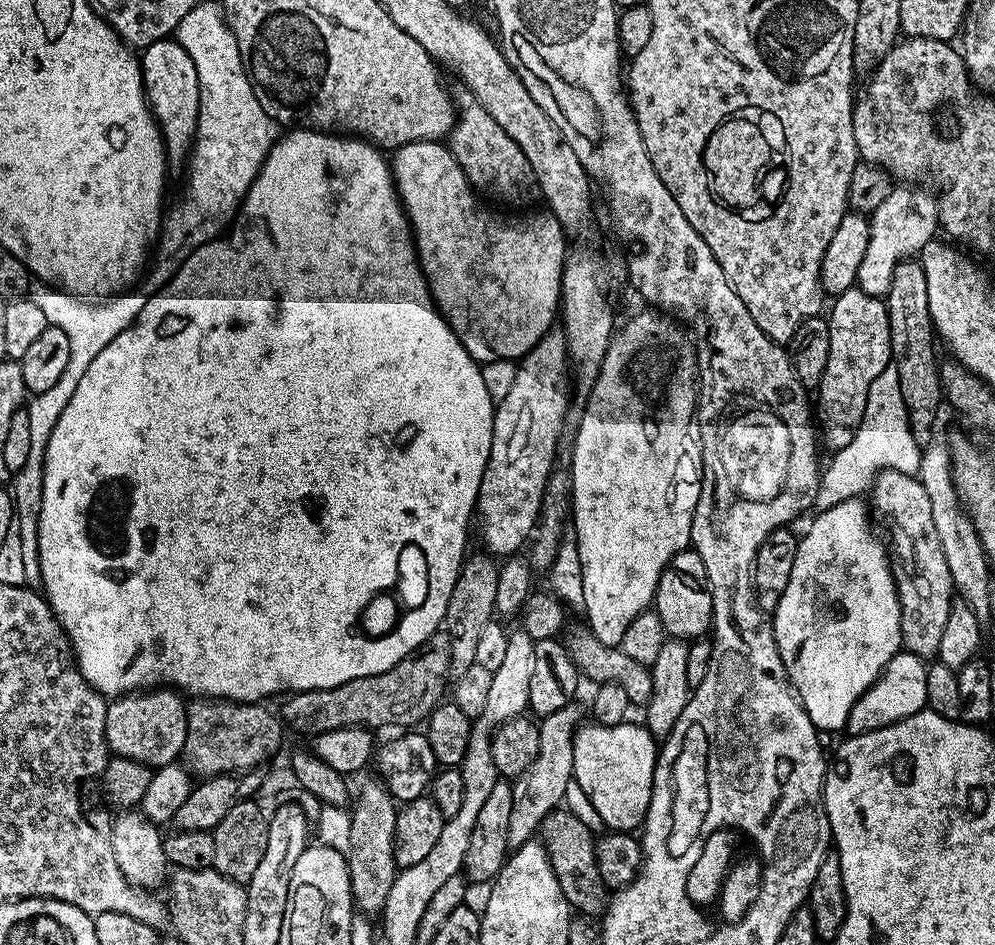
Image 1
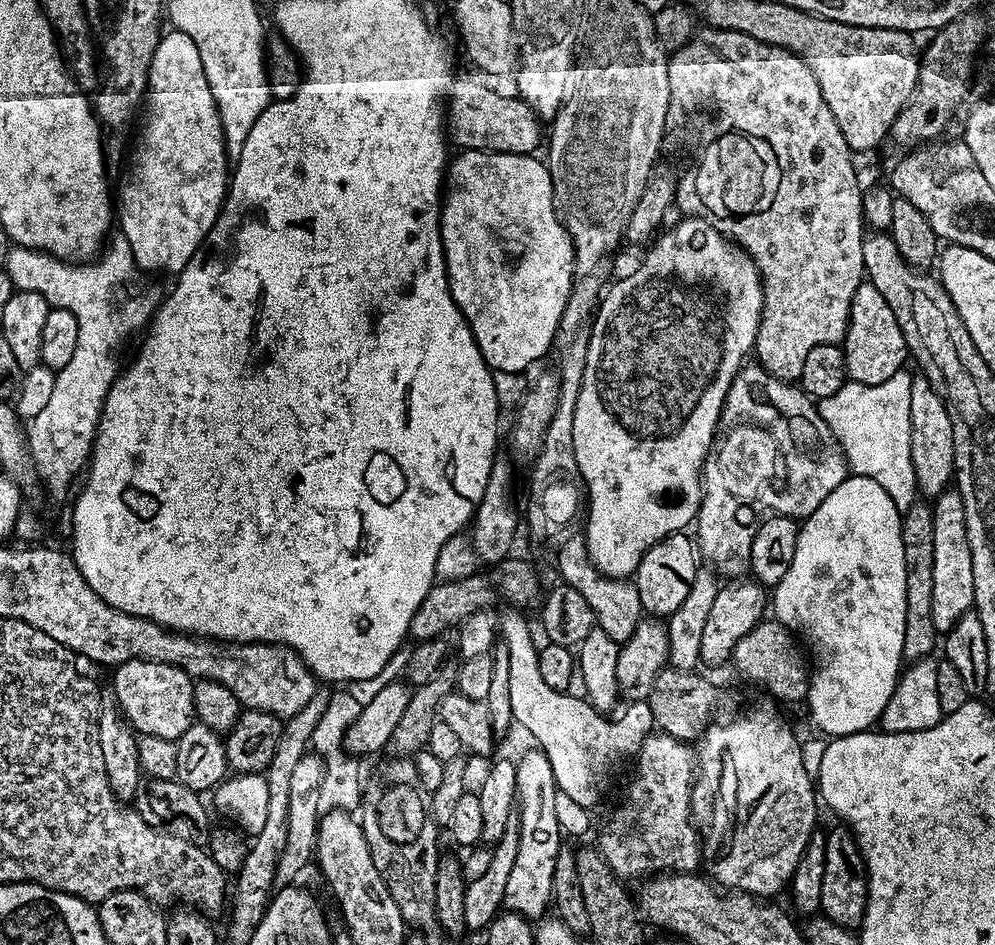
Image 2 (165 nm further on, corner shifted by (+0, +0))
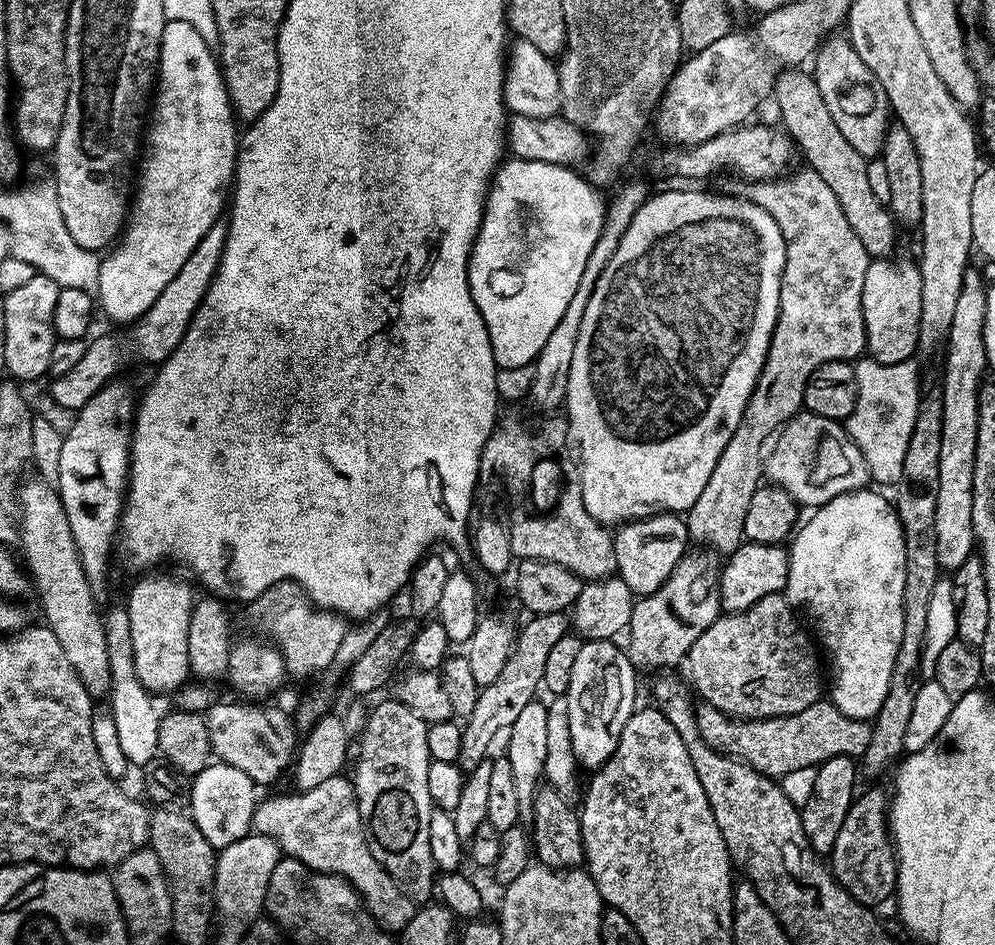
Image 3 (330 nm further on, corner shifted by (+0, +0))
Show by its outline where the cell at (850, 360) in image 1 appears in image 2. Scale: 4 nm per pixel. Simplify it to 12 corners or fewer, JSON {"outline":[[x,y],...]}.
{"outline":[[862,282],[842,341],[848,380],[886,382],[909,359],[886,298]]}

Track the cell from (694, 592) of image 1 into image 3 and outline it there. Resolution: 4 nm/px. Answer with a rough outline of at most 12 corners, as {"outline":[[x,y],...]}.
{"outline":[[679,515],[629,520],[616,572],[637,597],[670,578],[689,548]]}

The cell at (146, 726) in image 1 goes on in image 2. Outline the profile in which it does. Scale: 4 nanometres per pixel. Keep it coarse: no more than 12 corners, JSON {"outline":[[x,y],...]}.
{"outline":[[128,660],[112,676],[133,732],[177,741],[194,722],[192,677]]}

